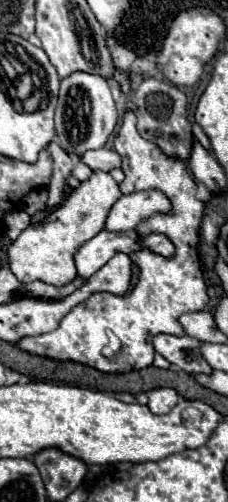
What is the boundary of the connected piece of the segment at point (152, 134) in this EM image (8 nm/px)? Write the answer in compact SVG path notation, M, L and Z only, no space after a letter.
M144 79L134 93L134 113L138 117L138 133L144 139L156 143L168 155L178 155L180 159L190 157L192 127L186 117L186 95L176 85L158 79Z

